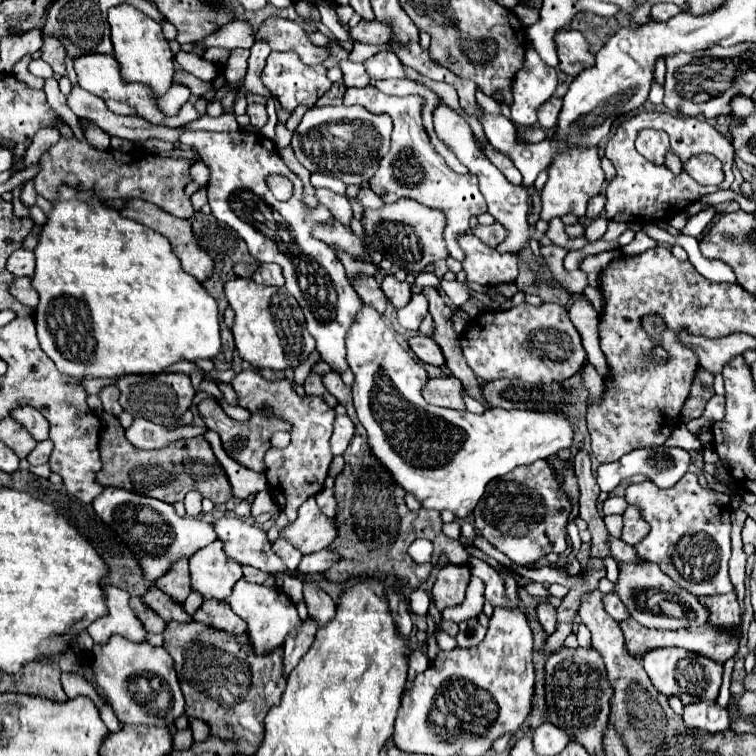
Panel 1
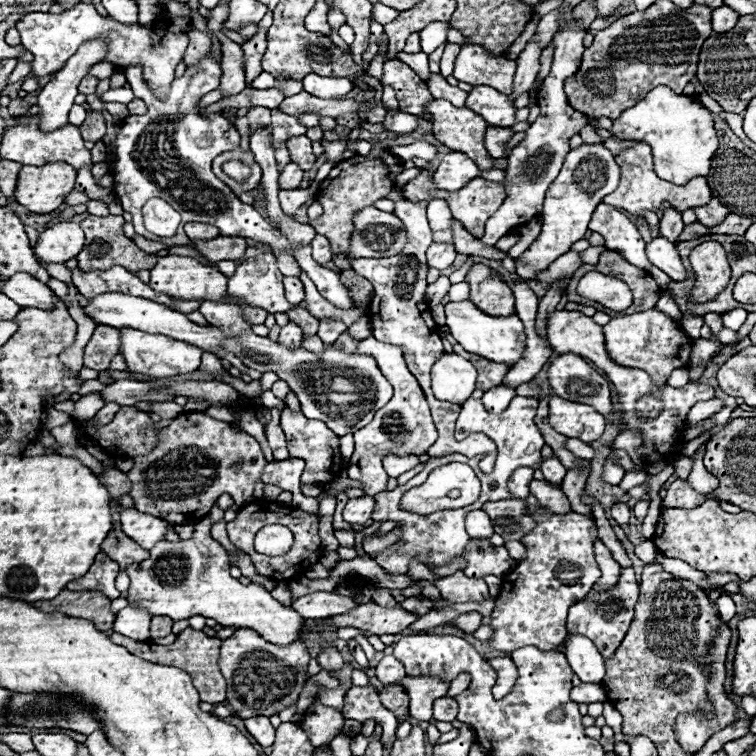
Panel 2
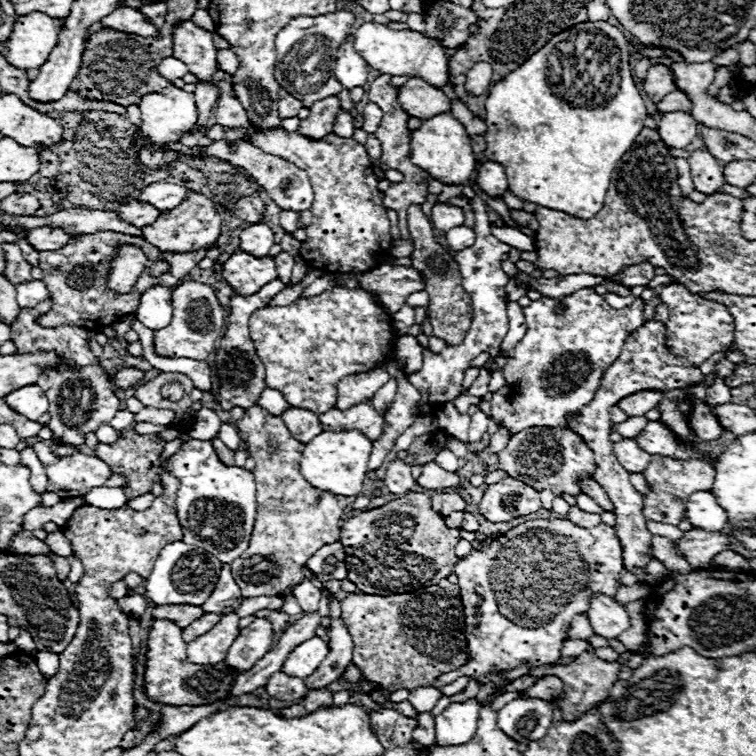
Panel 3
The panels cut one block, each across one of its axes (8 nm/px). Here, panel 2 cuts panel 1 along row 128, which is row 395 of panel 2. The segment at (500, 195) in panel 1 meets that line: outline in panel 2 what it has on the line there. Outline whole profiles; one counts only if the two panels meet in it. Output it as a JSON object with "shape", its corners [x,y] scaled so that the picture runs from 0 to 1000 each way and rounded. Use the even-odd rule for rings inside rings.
{"shape":[[[585,468],[571,484],[571,516],[579,529],[611,534],[630,513],[630,487],[603,468]]]}

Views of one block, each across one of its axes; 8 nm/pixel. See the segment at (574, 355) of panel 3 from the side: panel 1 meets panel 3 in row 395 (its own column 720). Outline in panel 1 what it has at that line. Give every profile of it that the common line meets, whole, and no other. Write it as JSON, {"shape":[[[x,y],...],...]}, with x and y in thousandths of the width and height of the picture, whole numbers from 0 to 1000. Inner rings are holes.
{"shape":[[[907,627],[884,648],[870,648],[862,638],[833,640],[828,661],[844,669],[849,685],[860,693],[860,704],[839,722],[841,733],[873,749],[897,775],[918,788],[944,788],[971,783],[963,762],[966,741],[966,675],[952,669],[944,651],[929,646],[918,627]]]}

